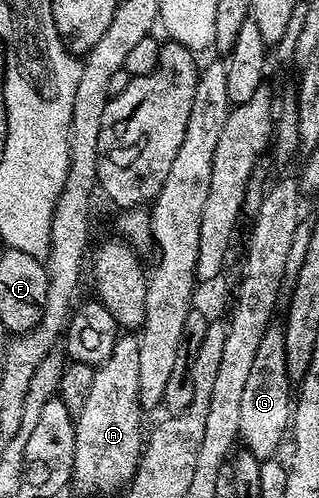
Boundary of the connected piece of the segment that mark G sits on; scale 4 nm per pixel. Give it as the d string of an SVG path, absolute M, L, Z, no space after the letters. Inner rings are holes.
M279 324L268 326L266 335L254 355L254 364L246 387L242 390L242 408L238 418L239 440L243 448L251 451L260 461L275 458L280 444L285 444L286 434L294 412L294 382L288 378L286 371L286 343L284 330Z

